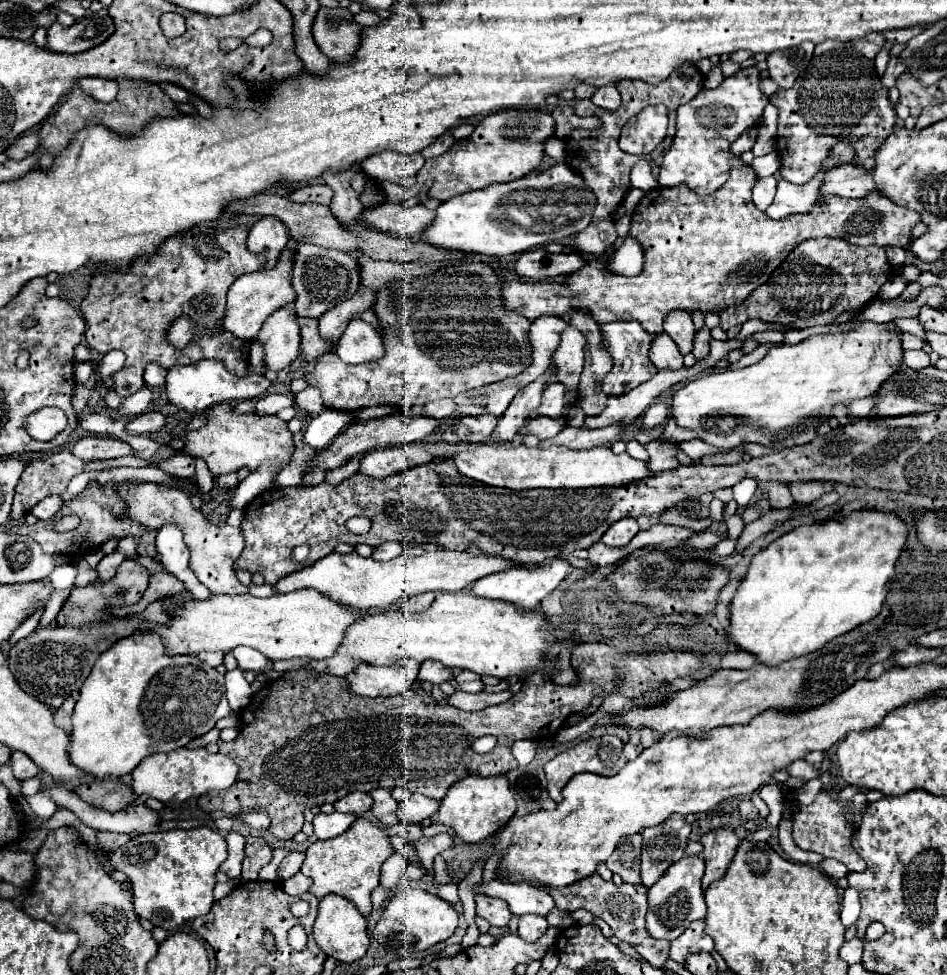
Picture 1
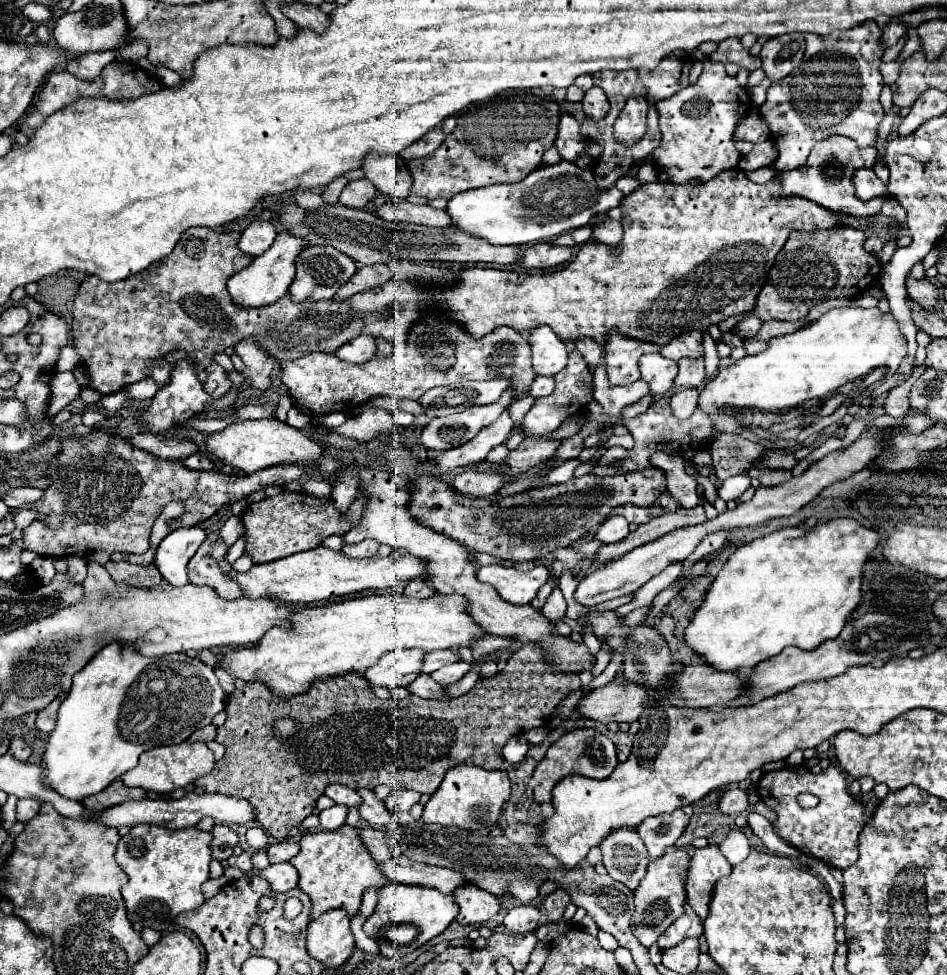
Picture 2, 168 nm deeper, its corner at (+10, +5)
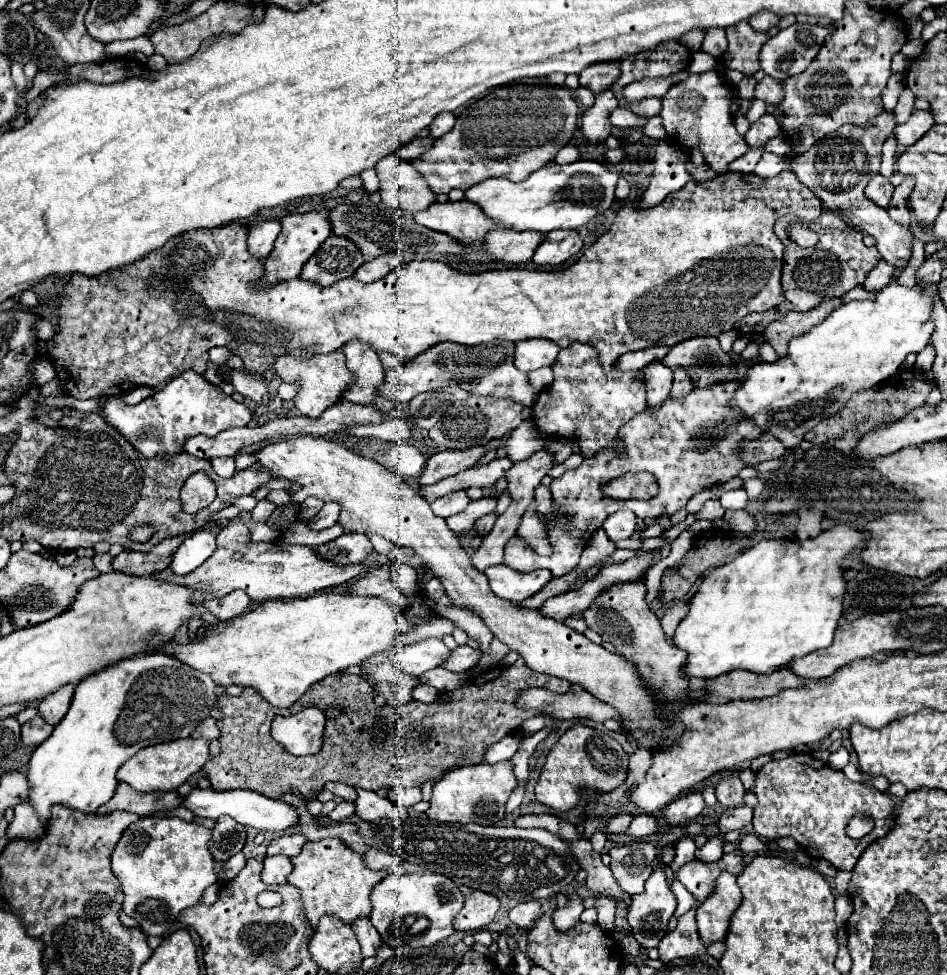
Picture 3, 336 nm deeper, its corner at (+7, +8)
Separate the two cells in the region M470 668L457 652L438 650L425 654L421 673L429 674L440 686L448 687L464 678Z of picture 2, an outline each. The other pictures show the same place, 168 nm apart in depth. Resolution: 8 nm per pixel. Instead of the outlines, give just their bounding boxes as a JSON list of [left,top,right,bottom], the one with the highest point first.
[[421,650,461,674],[429,660,470,687]]

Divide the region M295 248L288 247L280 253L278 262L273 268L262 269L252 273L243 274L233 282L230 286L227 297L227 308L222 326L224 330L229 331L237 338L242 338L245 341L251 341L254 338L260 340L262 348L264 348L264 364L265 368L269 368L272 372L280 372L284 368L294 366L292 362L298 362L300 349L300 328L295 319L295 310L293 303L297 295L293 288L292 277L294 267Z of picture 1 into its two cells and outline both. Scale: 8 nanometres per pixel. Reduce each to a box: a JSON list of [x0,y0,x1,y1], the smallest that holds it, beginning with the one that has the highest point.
[[222,247,297,341],[256,305,300,372]]

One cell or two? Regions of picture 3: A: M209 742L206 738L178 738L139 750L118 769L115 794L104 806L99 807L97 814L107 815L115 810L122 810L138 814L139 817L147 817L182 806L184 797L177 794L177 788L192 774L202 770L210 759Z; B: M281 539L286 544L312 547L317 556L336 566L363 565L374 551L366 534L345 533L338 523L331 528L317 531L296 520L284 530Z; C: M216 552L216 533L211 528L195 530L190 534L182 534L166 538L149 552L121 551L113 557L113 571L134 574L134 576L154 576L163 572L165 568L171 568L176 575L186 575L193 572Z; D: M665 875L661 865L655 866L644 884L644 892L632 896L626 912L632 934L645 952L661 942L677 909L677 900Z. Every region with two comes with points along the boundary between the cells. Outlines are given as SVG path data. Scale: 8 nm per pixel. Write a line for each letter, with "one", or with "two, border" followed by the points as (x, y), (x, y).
A: two, border (118, 782), (124, 781), (142, 792), (175, 791)
B: two, border (344, 533), (325, 543), (311, 546)
C: two, border (187, 534), (172, 554), (169, 567)
D: one

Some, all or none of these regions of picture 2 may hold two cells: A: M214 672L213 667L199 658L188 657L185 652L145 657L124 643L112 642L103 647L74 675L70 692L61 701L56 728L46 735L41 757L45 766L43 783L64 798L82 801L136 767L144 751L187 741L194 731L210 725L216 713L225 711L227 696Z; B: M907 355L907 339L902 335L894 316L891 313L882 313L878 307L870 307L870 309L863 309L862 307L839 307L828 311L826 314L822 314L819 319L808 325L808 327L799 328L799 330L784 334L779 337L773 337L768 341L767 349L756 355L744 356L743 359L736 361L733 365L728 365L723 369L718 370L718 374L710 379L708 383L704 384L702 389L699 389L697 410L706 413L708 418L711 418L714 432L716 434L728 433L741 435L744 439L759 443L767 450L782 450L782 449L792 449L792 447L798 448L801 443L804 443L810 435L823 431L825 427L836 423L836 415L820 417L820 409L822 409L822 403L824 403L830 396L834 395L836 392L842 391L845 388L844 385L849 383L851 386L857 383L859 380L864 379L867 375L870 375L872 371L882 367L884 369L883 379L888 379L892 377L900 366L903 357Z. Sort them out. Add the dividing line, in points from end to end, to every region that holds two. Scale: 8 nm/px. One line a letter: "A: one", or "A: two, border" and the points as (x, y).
A: one
B: one

